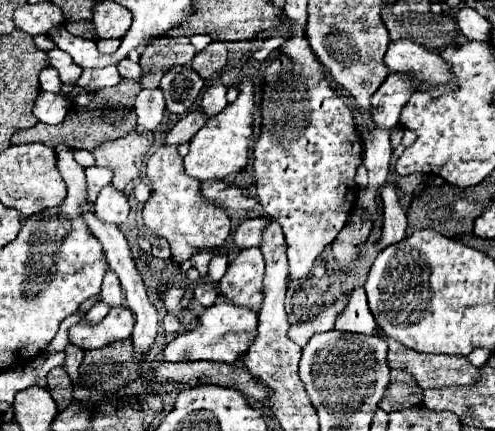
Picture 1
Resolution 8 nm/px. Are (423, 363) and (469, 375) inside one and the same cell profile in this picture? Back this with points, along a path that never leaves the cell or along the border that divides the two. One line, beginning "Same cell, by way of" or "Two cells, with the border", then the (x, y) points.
Same cell, by way of (444, 375)

